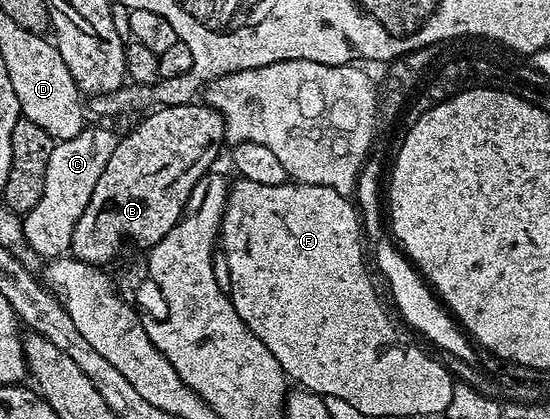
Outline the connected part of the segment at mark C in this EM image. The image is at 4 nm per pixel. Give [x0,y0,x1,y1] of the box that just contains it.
[24,126,118,259]

